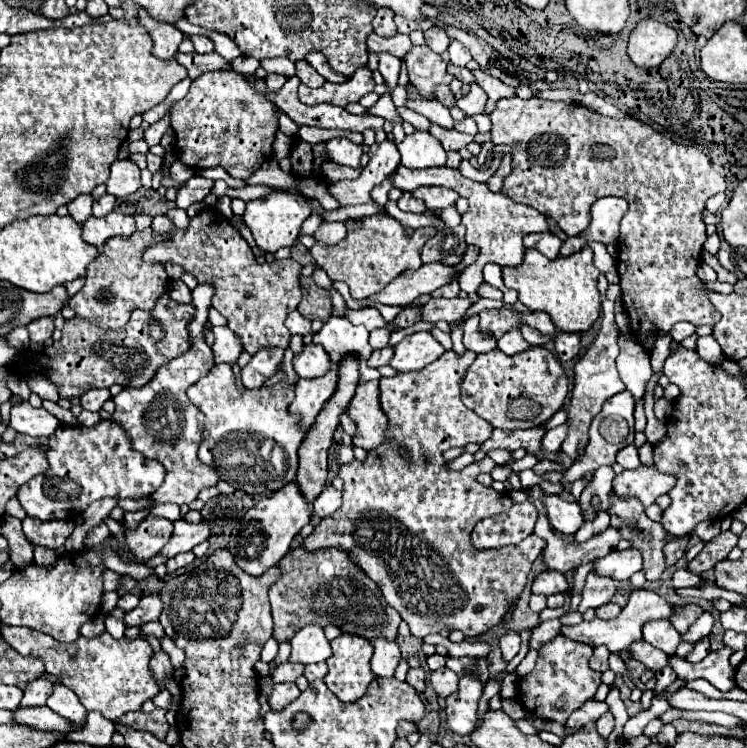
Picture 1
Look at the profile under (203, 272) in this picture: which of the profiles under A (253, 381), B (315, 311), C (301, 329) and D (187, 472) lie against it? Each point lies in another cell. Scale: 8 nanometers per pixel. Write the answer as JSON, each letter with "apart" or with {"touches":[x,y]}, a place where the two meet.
{"A":{"touches":[267,348]},"B":{"touches":[300,292]},"C":{"touches":[285,320]},"D":{"touches":[212,290]}}

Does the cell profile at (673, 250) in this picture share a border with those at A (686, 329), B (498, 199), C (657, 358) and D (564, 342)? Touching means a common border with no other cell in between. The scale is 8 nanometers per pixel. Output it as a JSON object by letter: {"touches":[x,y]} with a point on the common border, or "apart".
{"A":{"touches":[682,321]},"B":{"touches":[522,203]},"C":{"touches":[659,334]},"D":"apart"}

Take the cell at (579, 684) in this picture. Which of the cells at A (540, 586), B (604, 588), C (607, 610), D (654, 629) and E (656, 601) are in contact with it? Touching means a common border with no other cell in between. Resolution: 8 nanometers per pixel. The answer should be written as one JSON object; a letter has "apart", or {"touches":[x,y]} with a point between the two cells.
{"A":"apart","B":"apart","C":"apart","D":"apart","E":{"touches":[577,640]}}

